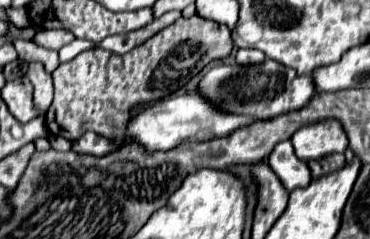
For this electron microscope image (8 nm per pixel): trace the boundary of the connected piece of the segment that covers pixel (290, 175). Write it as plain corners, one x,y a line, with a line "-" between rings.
283,141
273,149
273,153
269,155
269,165
287,191
301,189
311,183
311,171
305,161
297,159
291,141

